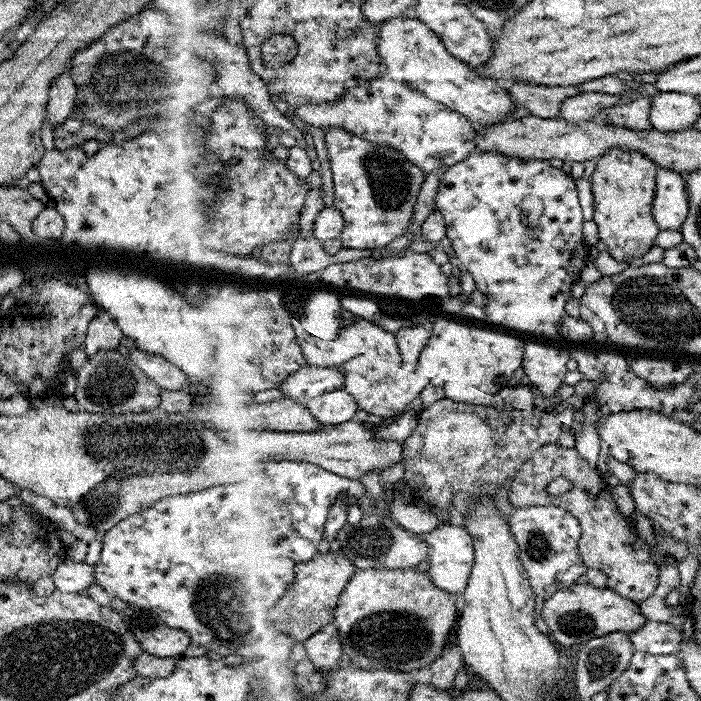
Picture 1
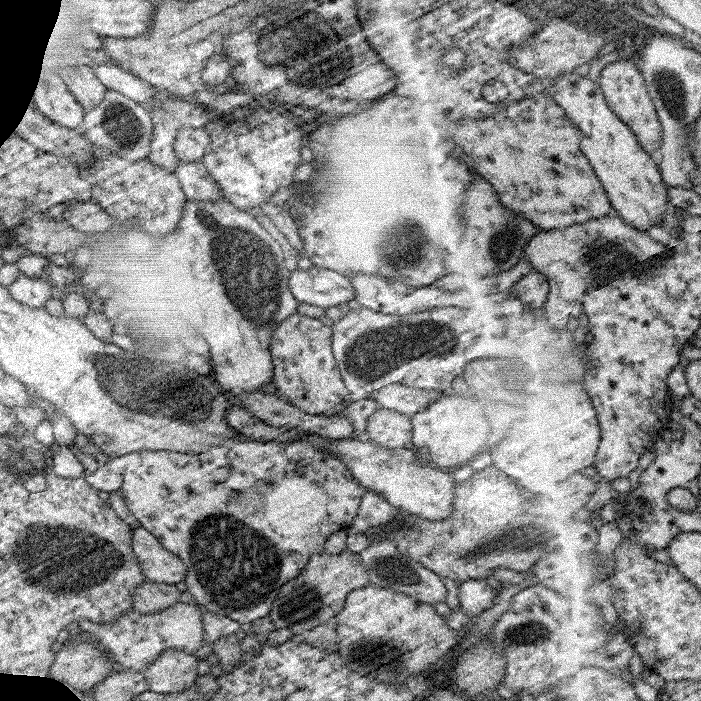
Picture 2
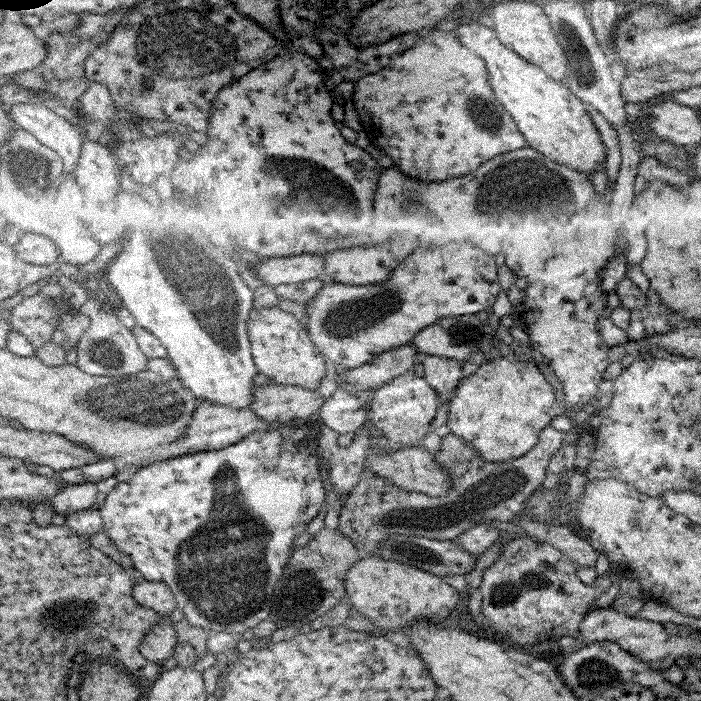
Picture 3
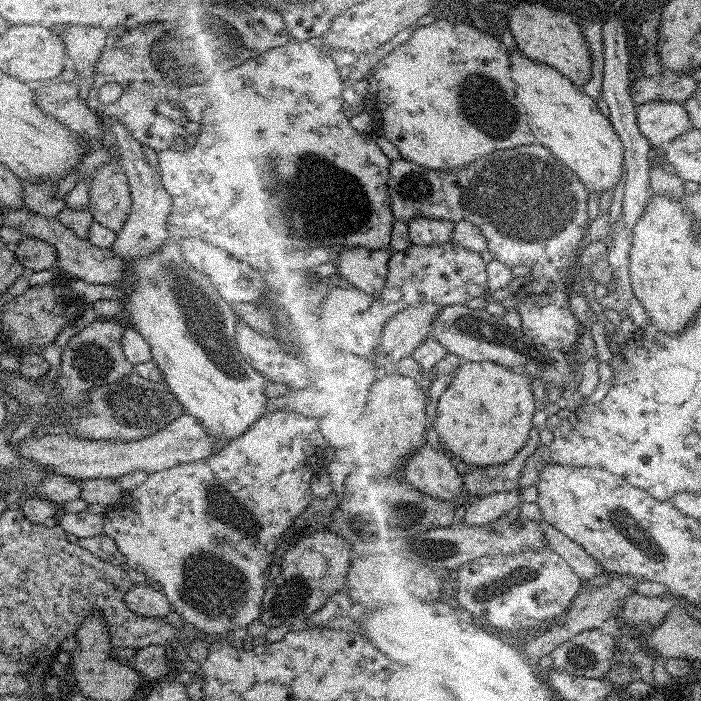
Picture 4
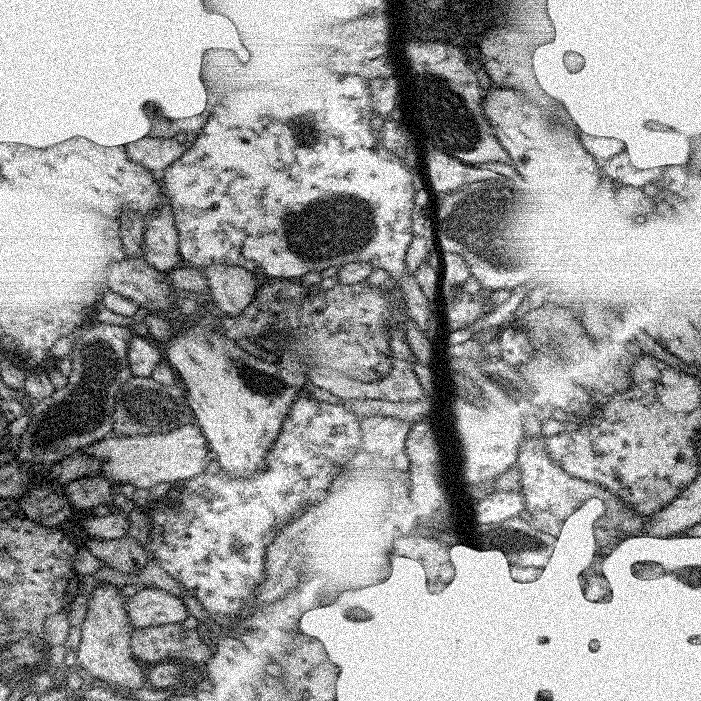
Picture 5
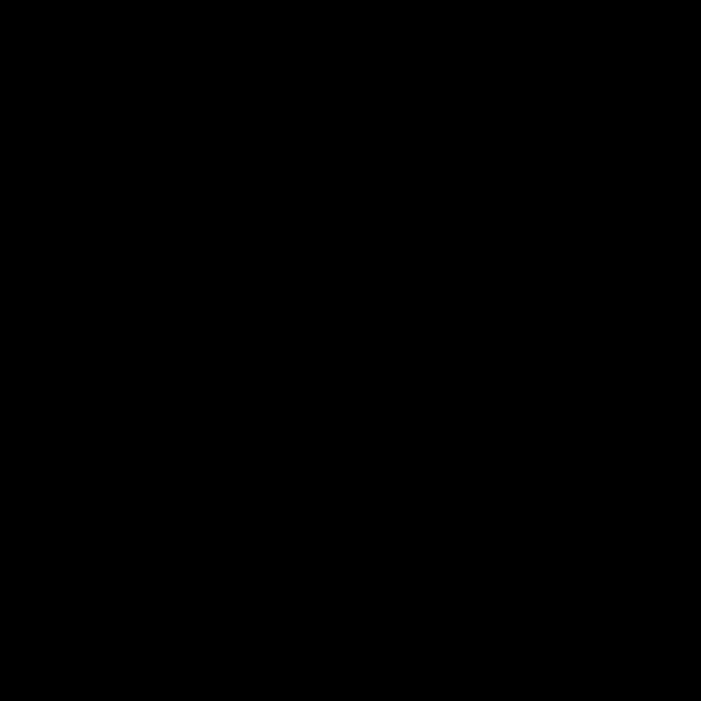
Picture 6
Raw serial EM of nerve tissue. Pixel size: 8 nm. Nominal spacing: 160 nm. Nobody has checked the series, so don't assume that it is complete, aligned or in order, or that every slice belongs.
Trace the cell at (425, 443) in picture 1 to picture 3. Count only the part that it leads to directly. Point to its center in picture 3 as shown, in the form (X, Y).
(377, 509)

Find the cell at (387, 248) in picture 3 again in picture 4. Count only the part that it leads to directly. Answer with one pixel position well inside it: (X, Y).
(365, 269)

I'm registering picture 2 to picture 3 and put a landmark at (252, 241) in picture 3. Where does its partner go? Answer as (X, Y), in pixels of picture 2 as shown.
(306, 259)

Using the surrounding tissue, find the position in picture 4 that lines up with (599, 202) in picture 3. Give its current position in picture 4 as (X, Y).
(606, 191)

